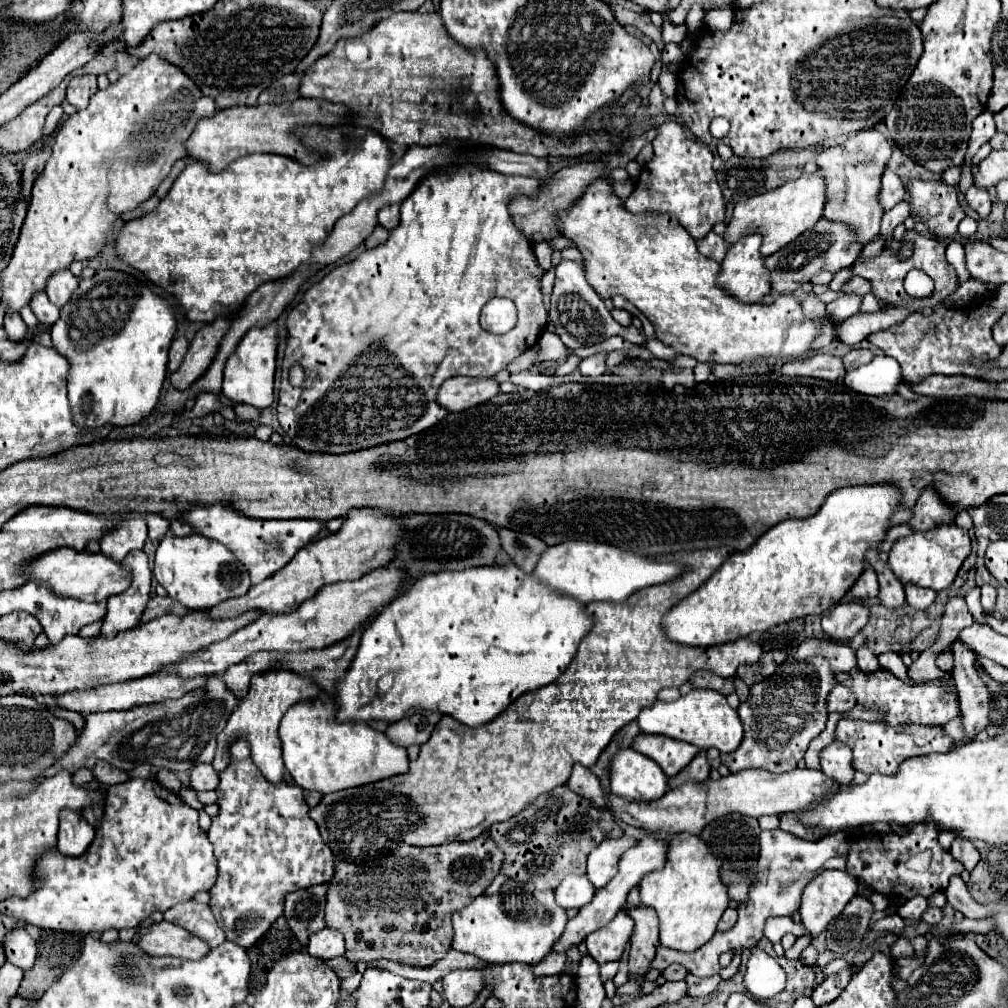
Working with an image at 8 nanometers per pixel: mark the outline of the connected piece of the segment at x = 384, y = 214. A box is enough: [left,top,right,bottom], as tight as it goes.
[379,205,399,231]

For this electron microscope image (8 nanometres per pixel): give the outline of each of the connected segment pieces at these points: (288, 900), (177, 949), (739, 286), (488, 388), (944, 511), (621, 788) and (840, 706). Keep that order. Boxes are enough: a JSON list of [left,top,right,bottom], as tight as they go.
[[285,883,329,945],[137,921,209,959],[717,233,771,303],[439,377,499,411],[909,487,957,531],[611,749,669,801],[827,685,855,713]]

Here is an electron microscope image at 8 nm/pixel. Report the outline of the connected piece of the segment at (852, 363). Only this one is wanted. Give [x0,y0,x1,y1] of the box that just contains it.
[843,347,873,371]

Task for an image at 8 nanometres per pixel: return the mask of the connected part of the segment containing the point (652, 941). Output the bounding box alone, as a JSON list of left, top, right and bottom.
[629,907,659,983]

